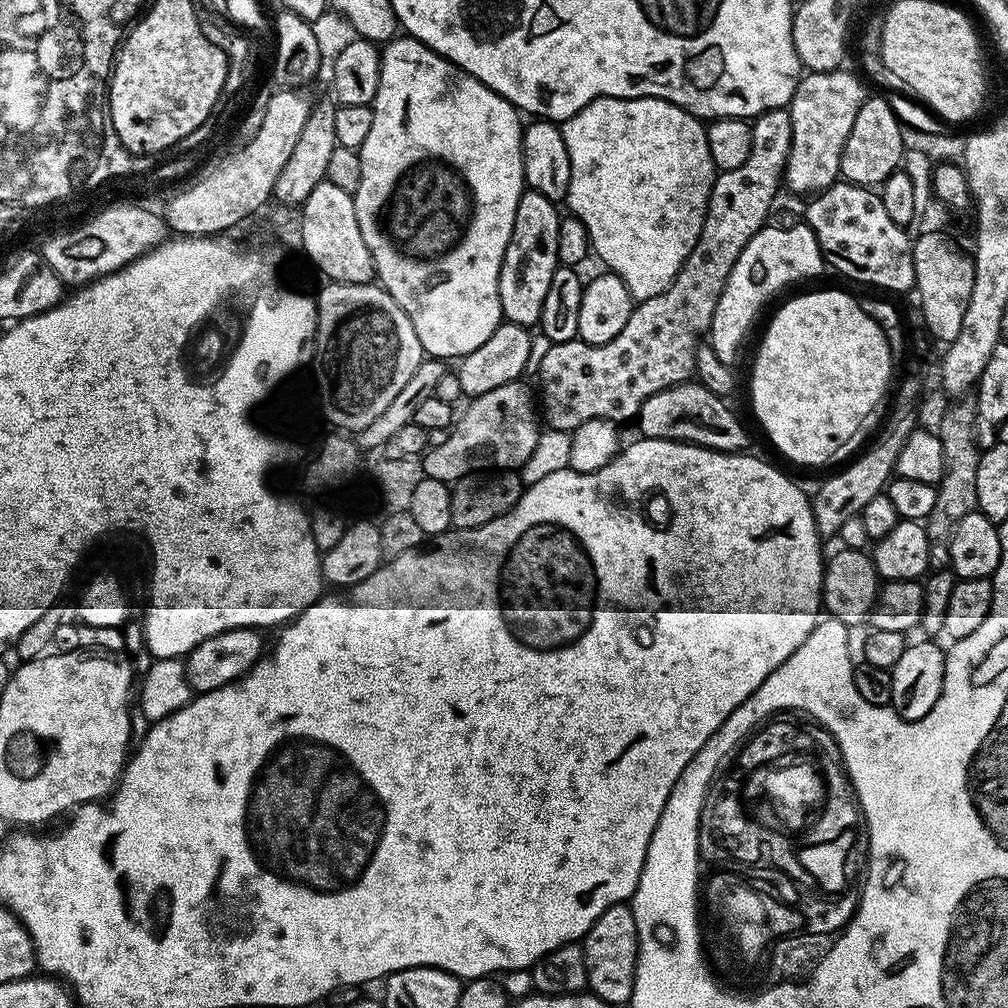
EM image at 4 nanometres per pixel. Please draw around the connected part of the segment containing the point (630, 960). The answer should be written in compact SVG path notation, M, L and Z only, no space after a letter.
M623 903L607 908L583 936L582 947L586 954L587 991L599 1000L605 1000L614 1006L627 1005L632 998L636 981L636 963L640 953L638 926L634 922L631 907Z

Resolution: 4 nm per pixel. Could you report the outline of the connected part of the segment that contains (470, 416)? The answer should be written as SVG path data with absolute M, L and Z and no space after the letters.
M515 380L506 386L497 386L487 394L475 397L464 413L459 413L446 442L437 448L428 448L422 457L424 476L445 482L463 481L471 472L488 470L518 470L530 458L542 431L538 419L538 404L534 392Z

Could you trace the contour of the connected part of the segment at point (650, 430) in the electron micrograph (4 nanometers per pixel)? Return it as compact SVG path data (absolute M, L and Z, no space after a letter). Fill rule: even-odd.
M698 382L675 384L658 394L650 394L642 402L638 417L639 435L645 440L676 440L680 444L696 444L715 452L743 453L748 444L748 432L744 424L727 408L721 397L710 394L706 386Z

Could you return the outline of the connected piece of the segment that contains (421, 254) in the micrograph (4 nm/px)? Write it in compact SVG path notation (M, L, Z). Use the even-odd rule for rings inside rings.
M407 34L397 35L383 45L380 53L380 81L378 94L372 99L371 110L374 122L370 122L370 135L358 150L361 160L361 178L354 193L358 230L362 230L362 239L366 241L366 250L370 250L372 264L376 268L375 279L381 288L387 290L390 298L402 306L422 342L425 353L432 358L463 358L470 355L502 322L500 315L500 267L514 230L514 214L518 210L520 196L526 190L524 167L522 166L522 119L521 113L506 98L490 90L478 78L464 72L433 48L425 46Z

